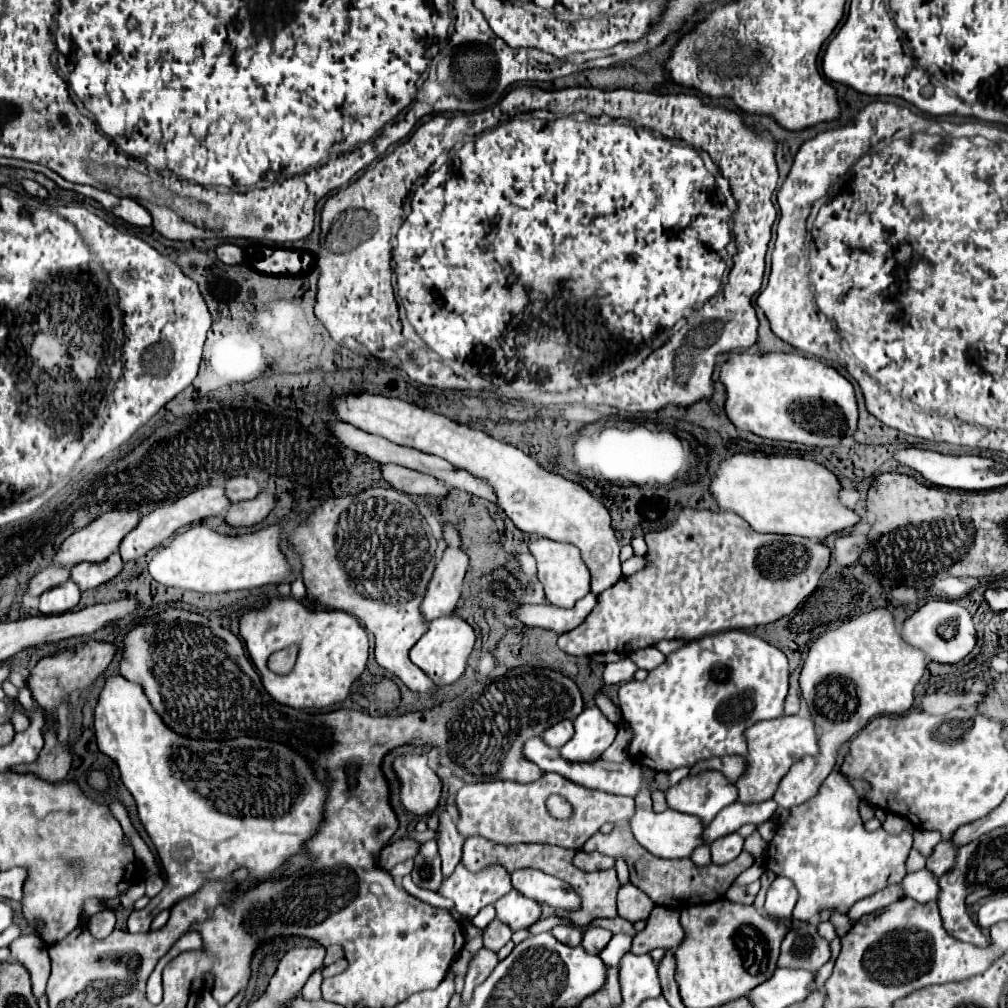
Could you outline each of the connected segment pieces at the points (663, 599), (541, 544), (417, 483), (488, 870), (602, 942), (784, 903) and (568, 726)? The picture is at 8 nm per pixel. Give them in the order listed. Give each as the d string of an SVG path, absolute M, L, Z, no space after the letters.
M684 509L676 523L670 525L664 531L652 531L646 535L646 543L648 543L648 553L646 557L650 559L650 567L642 569L642 573L634 573L630 577L622 577L616 585L612 585L610 589L606 589L604 593L598 595L598 605L594 607L594 611L586 617L586 621L582 625L578 625L576 629L562 633L558 637L558 649L562 649L568 655L598 655L598 653L622 653L622 655L630 655L636 649L644 649L644 647L652 647L662 639L702 639L706 635L714 635L720 631L730 631L730 629L748 629L748 627L756 627L756 625L766 625L772 623L788 613L792 613L818 585L818 579L822 575L822 571L828 567L828 559L830 559L830 549L820 543L820 541L812 541L806 537L790 537L790 535L766 535L766 533L756 533L754 529L750 529L748 521L742 519L736 513L728 513L728 511L696 511L696 509Z
M538 537L528 545L530 553L538 563L538 579L544 585L544 593L548 603L556 607L572 607L578 599L590 593L590 573L580 559L578 549L572 543L558 543L546 537Z
M382 465L384 479L398 491L408 495L432 495L436 499L444 499L448 495L448 487L432 475L410 471L398 465Z
M462 863L446 877L438 893L446 899L498 899L506 893L502 883L510 883L510 873L502 865L488 865L480 871L468 871Z
M592 927L584 933L584 939L582 939L582 947L588 951L588 953L600 953L608 941L612 939L612 933L604 927Z
M776 877L766 893L766 903L762 913L774 921L788 921L792 919L792 909L796 905L798 891L794 883L786 877Z
M564 719L564 721L552 725L550 729L546 729L546 731L542 733L542 739L544 739L546 745L550 745L550 747L562 747L566 741L570 741L572 735L574 735L572 721L570 721L570 719Z

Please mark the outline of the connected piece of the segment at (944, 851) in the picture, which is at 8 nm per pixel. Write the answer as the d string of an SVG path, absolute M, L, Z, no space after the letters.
M940 841L934 849L934 853L928 857L926 867L936 875L942 877L956 861L958 855L958 847L954 845L954 841Z

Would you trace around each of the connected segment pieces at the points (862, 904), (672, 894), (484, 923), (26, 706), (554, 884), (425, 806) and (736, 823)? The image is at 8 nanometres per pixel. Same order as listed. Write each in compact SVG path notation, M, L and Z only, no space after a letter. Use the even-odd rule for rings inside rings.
M894 883L894 885L888 885L886 889L870 895L870 897L864 897L860 901L856 901L850 911L848 911L848 917L852 921L858 921L862 915L866 913L872 913L872 911L878 911L882 907L888 907L892 903L896 903L898 899L904 897L904 889L902 889L902 883Z
M614 827L612 833L604 835L604 833L596 833L594 837L590 837L584 847L584 851L600 851L606 853L610 857L624 857L630 869L630 881L642 889L656 905L664 905L670 909L686 909L690 905L698 905L698 903L712 903L724 897L724 893L728 891L728 887L732 885L732 881L754 863L754 857L746 851L742 851L734 861L726 863L726 865L704 865L704 867L696 867L690 859L658 859L652 853L648 853L632 835L630 827Z
M488 905L488 907L484 907L474 919L472 919L472 923L476 925L476 927L480 927L480 929L484 929L484 927L488 927L490 925L490 921L496 917L496 913L494 913L494 907L492 905Z
M20 689L18 701L20 701L20 705L22 705L22 709L24 709L26 713L30 713L30 711L34 711L34 709L38 707L38 703L34 701L34 697L32 697L32 693L30 693L28 689Z
M516 869L512 873L512 885L522 895L532 897L538 903L548 903L562 909L578 909L576 893L572 893L562 879L546 875L538 869Z
M396 755L392 769L400 781L400 801L414 815L428 815L436 809L442 783L428 767L426 755Z
M738 801L734 805L728 805L702 833L702 843L704 845L712 845L716 839L738 831L742 825L746 823L754 823L760 825L764 821L770 821L774 811L776 811L776 803L764 801L762 805L738 805Z

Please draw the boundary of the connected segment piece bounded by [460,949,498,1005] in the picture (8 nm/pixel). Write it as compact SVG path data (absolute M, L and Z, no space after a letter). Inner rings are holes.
M480 949L480 951L474 955L474 959L472 959L472 963L470 963L470 969L468 969L468 973L466 973L466 983L464 983L462 1001L460 1001L462 1005L470 1003L474 989L488 979L488 975L494 971L496 965L498 965L498 957L496 957L496 953L490 951L490 949Z

